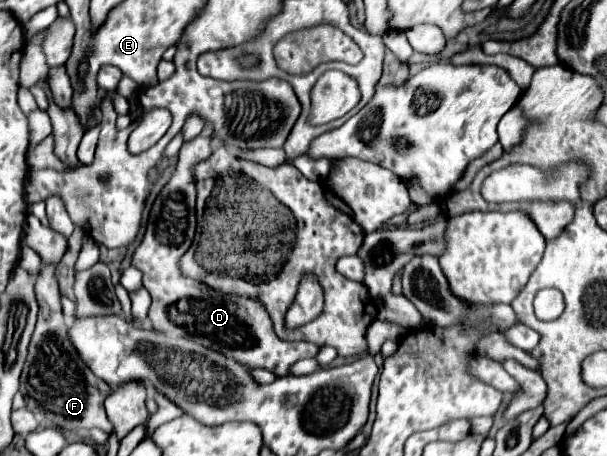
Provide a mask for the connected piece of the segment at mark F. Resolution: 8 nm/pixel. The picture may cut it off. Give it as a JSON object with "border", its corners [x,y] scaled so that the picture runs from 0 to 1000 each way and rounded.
{"border":[[[89,579],[72,583],[59,614],[56,636],[66,684],[49,746],[40,816],[33,829],[33,860],[49,904],[82,921],[99,943],[132,947],[165,939],[171,947],[185,947],[185,930],[178,925],[171,904],[171,877],[185,860],[185,851],[135,794],[129,768],[112,741],[112,715],[102,697],[99,640],[89,610],[89,588]]]}

